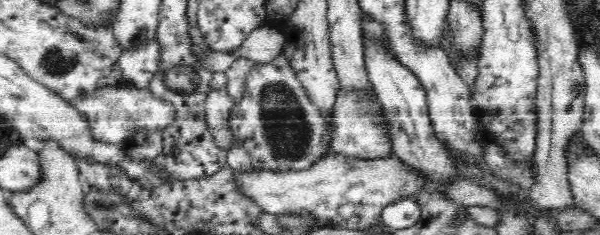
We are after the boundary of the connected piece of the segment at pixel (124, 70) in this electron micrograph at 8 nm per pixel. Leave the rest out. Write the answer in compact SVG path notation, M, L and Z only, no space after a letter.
M158 43L149 45L135 51L122 51L118 54L118 82L123 86L134 87L138 90L146 89L148 82L158 64Z

